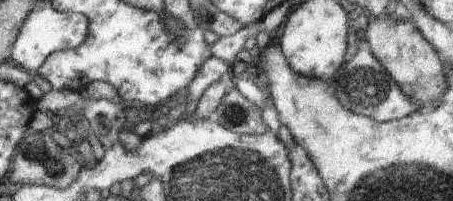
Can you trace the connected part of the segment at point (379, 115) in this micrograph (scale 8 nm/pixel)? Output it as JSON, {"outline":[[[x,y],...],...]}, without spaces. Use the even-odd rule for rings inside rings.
{"outline":[[[366,42],[359,43],[359,49],[353,58],[335,71],[326,82],[332,87],[335,97],[342,106],[354,114],[374,119],[379,123],[400,120],[421,111],[421,108],[400,90],[390,73],[377,61]]]}

